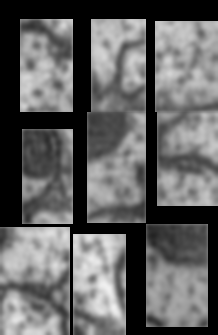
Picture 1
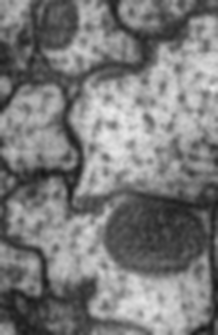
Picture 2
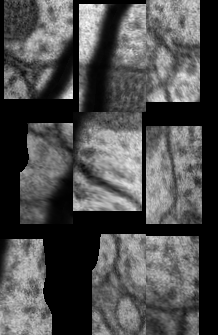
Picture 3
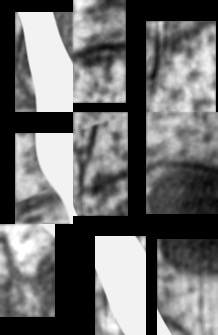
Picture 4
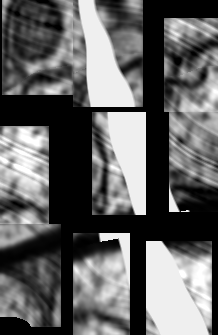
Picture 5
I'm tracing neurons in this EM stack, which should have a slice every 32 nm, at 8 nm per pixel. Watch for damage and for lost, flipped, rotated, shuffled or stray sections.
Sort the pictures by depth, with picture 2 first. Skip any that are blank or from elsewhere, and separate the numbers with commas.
2, 1, 4, 5, 3

